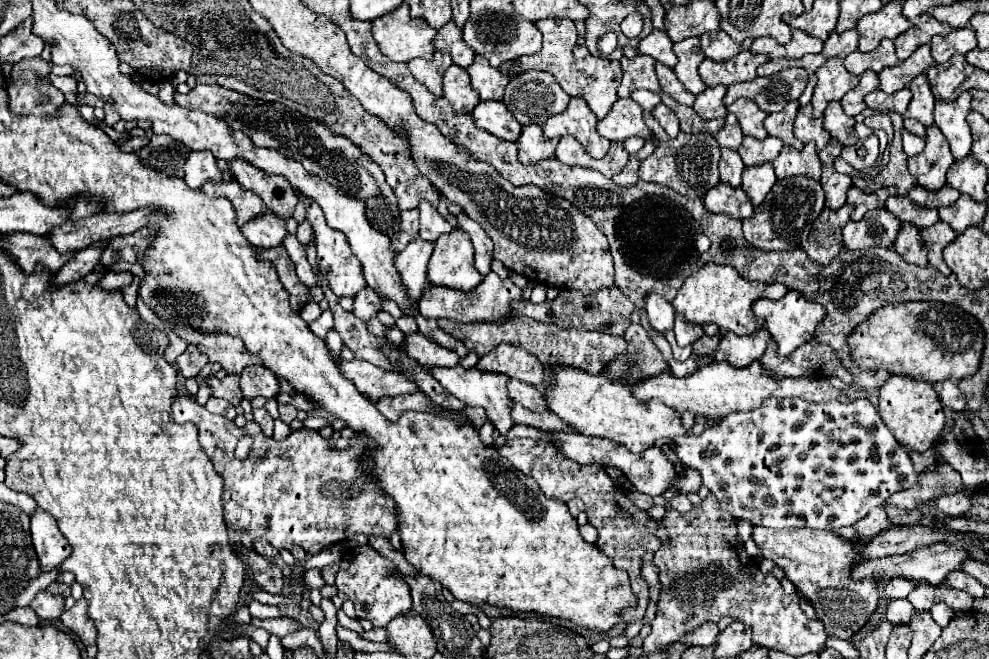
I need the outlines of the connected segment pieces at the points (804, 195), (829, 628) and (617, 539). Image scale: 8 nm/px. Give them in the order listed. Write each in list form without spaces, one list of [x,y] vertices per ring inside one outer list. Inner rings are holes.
[[[804,176],[778,180],[772,190],[768,192],[764,204],[754,208],[754,216],[744,220],[744,238],[754,248],[760,248],[764,252],[772,250],[796,250],[800,248],[800,242],[808,238],[808,232],[814,224],[814,220],[824,210],[824,190],[820,182],[808,180]]]
[[[752,526],[752,540],[762,550],[764,558],[776,562],[786,572],[788,580],[796,584],[798,592],[812,602],[818,620],[822,620],[828,634],[836,634],[844,640],[850,640],[852,634],[860,630],[876,610],[878,580],[864,578],[860,582],[854,582],[848,576],[852,564],[862,560],[852,552],[850,540],[844,540],[828,530],[816,528],[772,530],[766,526]]]
[[[512,438],[512,440],[506,440],[506,444],[500,448],[500,454],[506,460],[510,460],[520,472],[530,474],[548,498],[558,498],[562,502],[568,502],[570,498],[580,498],[586,504],[588,520],[598,530],[596,546],[600,548],[600,552],[604,552],[612,560],[612,564],[616,568],[628,572],[628,576],[632,580],[632,592],[638,598],[638,604],[632,608],[624,608],[620,612],[620,616],[626,624],[642,620],[648,600],[650,600],[648,584],[636,582],[636,580],[640,578],[642,556],[646,552],[654,552],[656,548],[660,548],[660,538],[656,534],[658,534],[658,530],[664,528],[662,520],[652,520],[646,510],[636,508],[636,504],[630,502],[630,498],[622,492],[622,488],[618,488],[616,482],[608,476],[604,466],[576,464],[576,462],[560,456],[560,452],[556,452],[556,448],[552,444],[544,444],[544,440]]]

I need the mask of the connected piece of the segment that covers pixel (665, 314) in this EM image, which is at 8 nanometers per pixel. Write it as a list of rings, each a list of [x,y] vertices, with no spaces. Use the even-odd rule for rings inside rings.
[[[658,294],[648,296],[648,300],[646,300],[646,314],[650,318],[650,324],[658,332],[668,332],[668,330],[674,328],[674,308],[662,296],[658,296]]]

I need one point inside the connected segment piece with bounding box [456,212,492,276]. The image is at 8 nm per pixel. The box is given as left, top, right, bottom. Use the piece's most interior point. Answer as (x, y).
(482, 244)

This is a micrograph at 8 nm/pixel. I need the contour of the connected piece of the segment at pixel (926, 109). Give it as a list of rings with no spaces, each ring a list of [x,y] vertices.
[[[924,74],[916,76],[910,82],[910,90],[912,90],[912,102],[908,106],[908,110],[904,112],[904,116],[918,120],[924,126],[932,126],[934,118],[932,118],[932,110],[934,110],[934,96],[930,92],[928,80]]]

